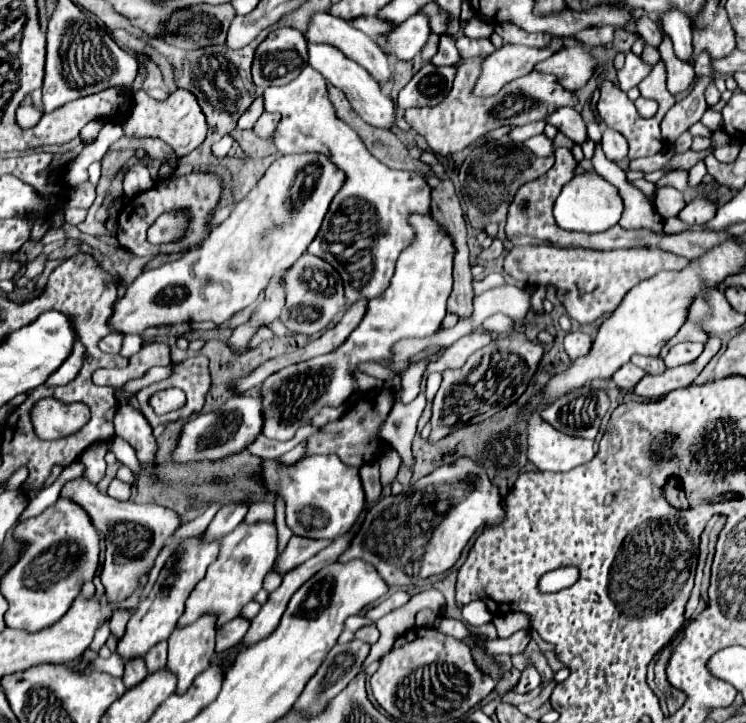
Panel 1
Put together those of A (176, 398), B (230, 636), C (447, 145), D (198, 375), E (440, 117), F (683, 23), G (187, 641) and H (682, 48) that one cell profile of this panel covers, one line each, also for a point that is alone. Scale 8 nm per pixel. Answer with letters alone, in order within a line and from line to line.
A
B
C E
D
F H
G

